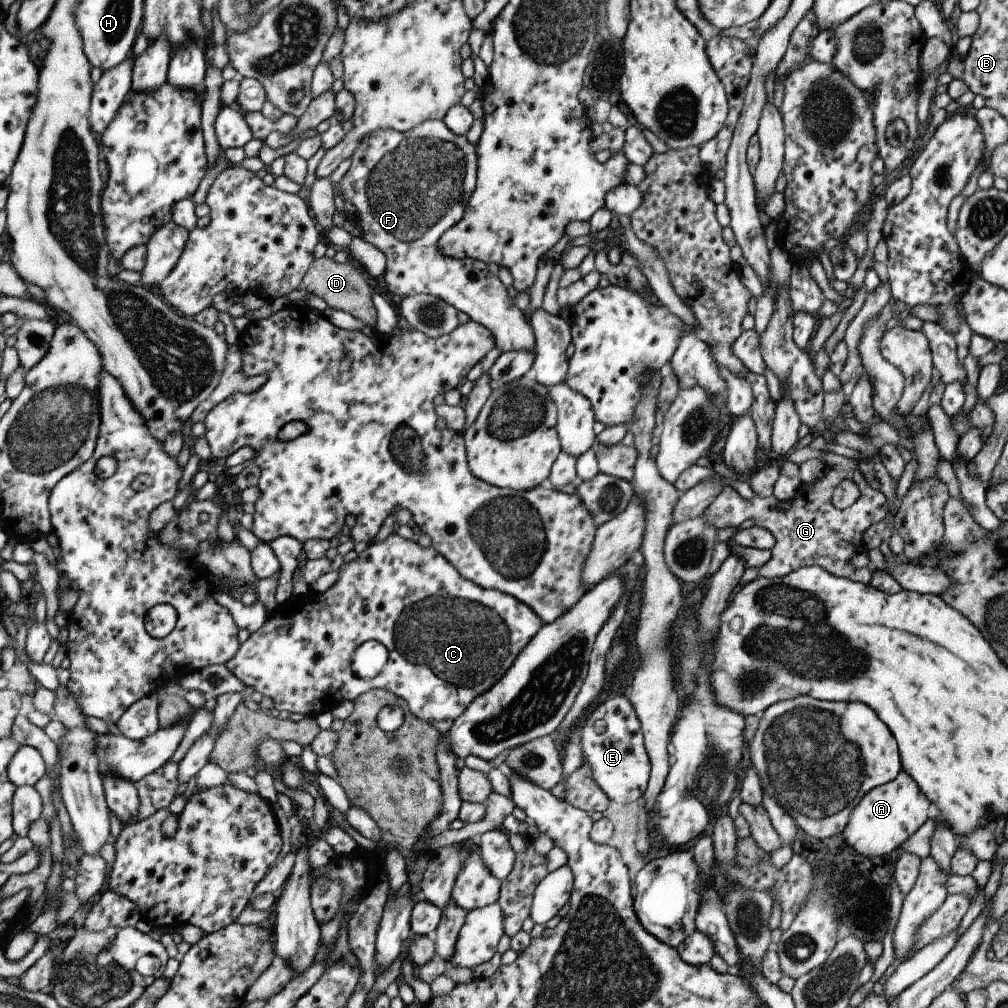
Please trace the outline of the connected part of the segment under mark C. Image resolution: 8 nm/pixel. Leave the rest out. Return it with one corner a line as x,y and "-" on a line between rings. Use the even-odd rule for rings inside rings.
391,533
381,542
372,541
359,552
355,559
344,562
338,568
338,576
334,584
322,593
308,590
306,594
289,597
284,603
279,603
267,615
265,622
255,631
249,633
244,643
239,644
233,656
223,665
245,687
253,688
260,695
272,700
272,712
285,710
293,714
303,714
304,717
314,718
322,712
330,712
342,700
354,701
360,694
369,688
388,690
396,697
407,703
410,713
422,720
453,720
457,718
465,707
478,694
485,692
497,679
512,665
520,650
531,640
531,637
541,628
541,619
525,603
495,589
484,589
474,582
463,578
431,545
421,548
416,542
400,538
-
365,641
375,641
382,644
387,650
387,662
373,677
362,679
357,677
350,667
352,654

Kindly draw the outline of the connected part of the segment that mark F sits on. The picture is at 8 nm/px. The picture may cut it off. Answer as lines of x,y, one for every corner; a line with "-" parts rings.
426,120
410,128
409,130
399,132
393,129
376,130
375,133
368,134
357,143
353,154
349,157
351,160
348,170
345,172
338,183
332,184
334,186
335,194
339,194
344,200
348,200
351,206
355,208
355,214
358,217
356,223
360,226
360,236
365,242
371,244
380,250
385,257
386,263
383,271
383,282
387,286
387,290
391,295
404,297
405,295
414,295
415,293
423,293
428,295
435,295
447,301
456,311
465,312
471,321
486,328
493,337
494,347
500,352
505,351
527,351
534,354
534,334
530,327
529,321
524,317
524,314
515,305
514,300
509,299
507,291
501,283
500,276
493,276
487,271
487,263
483,261
472,260
470,258
452,259
441,254
437,250
436,242
439,240
441,233
444,233
448,228
451,228
462,217
465,203
473,192
476,183
476,158
475,149
472,144
467,142
464,135
454,135
445,126
442,120

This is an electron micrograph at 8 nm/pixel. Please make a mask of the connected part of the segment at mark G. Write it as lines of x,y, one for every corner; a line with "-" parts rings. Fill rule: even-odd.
828,470
825,476
817,479
813,485
807,487
801,486
798,496
790,500
790,506
786,512
780,512
777,506
778,500
769,496
767,498
759,498
753,495
750,500
743,499
732,487
725,485
717,494
716,497
705,508
701,516
706,525
716,528
727,528
729,526
738,527
743,520
753,520
758,527
763,527
768,530
774,538
773,546
770,548
769,560
763,566
758,568
757,578
772,579
773,577
782,577
787,573
793,572
801,567
810,567
813,565
820,566
834,577
844,578
854,583
870,584
871,568
855,569
850,564
850,558
857,552
865,550
865,544
862,542
862,534
865,529
868,529
873,523
878,523
886,516
888,508
886,507
886,498
874,488
871,488
862,473
852,470
830,471
-
840,481
853,481
859,489
857,500
847,508
839,510
830,504
830,496
833,489

